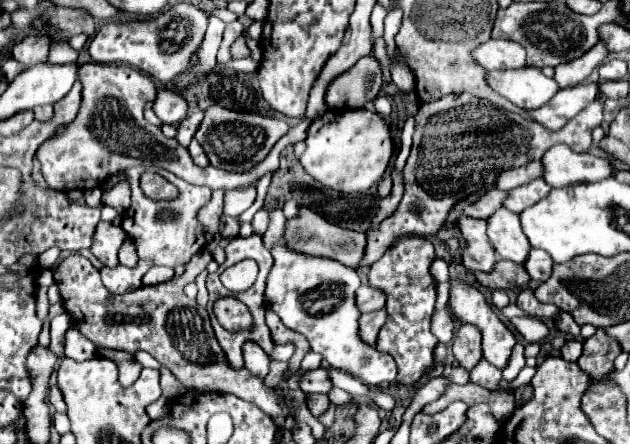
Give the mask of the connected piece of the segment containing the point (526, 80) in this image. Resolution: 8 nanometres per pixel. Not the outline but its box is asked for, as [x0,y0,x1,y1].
[486,67,558,109]

